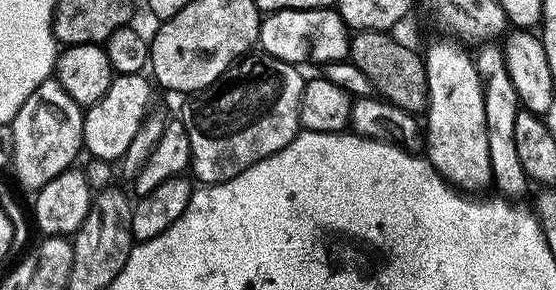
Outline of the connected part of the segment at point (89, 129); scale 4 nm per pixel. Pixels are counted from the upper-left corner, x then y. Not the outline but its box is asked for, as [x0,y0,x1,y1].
[83,73,154,163]

